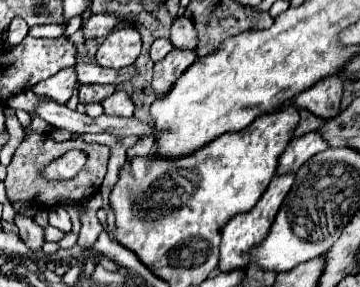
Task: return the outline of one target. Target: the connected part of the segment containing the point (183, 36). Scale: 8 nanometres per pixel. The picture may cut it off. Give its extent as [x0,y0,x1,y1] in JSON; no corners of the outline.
[170,17,198,51]

